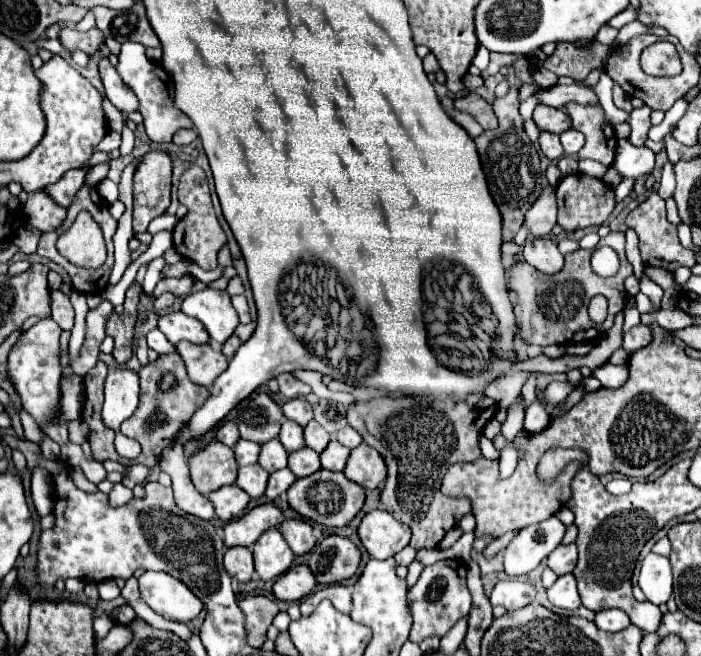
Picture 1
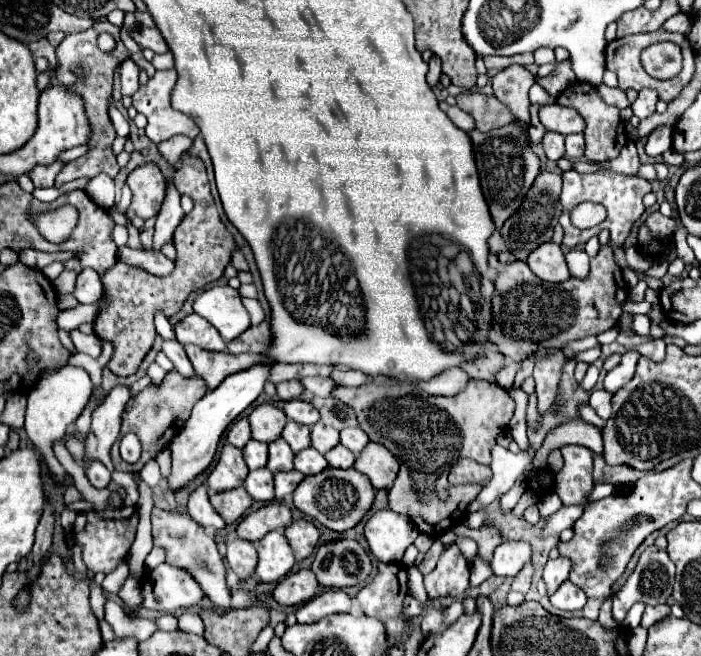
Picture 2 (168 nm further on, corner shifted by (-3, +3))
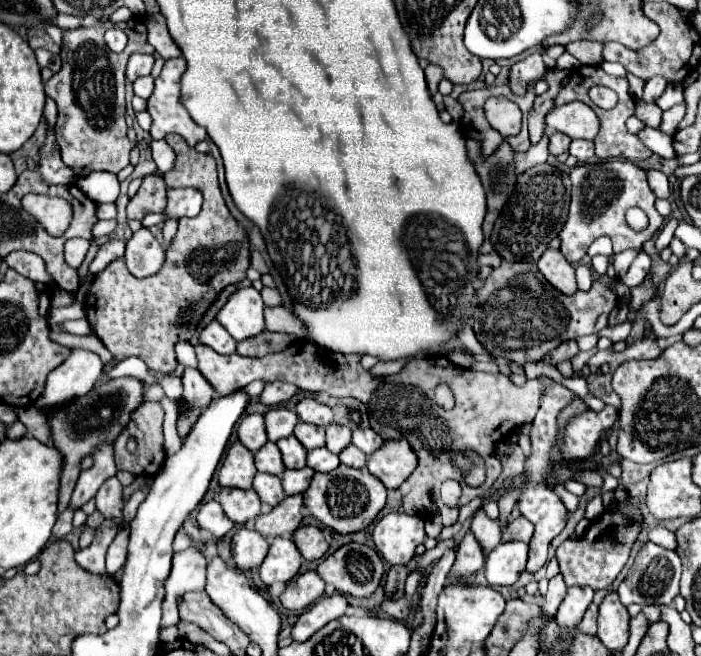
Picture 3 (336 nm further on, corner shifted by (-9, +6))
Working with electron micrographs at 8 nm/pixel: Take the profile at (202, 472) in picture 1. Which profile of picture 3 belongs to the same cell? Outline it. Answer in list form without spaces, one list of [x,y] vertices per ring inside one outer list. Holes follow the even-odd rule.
[[[233,443],[219,469],[219,483],[223,487],[251,489],[251,481],[257,469],[253,465],[253,453],[241,443]]]

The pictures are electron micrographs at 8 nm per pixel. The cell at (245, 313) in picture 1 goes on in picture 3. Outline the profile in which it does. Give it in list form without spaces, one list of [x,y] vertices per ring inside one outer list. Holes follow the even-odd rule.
[[[265,307],[265,327],[269,331],[281,333],[295,333],[299,339],[305,335],[303,323],[283,307]]]

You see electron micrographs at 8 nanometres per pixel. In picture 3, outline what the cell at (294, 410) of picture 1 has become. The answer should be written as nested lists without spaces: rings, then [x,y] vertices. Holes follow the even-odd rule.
[[[305,397],[297,403],[295,407],[299,419],[303,423],[311,423],[311,425],[319,425],[319,427],[327,427],[333,421],[331,409],[319,401],[315,401],[313,397]]]

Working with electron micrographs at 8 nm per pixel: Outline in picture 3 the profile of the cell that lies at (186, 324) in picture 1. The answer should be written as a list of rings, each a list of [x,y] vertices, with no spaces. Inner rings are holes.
[[[211,321],[199,335],[199,341],[203,345],[213,347],[215,351],[223,353],[223,355],[231,355],[235,353],[235,341],[231,341],[231,335],[227,335],[227,331],[223,329],[223,325],[219,325],[219,321]]]

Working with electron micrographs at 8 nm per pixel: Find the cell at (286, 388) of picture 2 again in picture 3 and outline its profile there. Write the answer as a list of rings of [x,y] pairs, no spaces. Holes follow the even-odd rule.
[[[273,381],[267,383],[263,393],[261,393],[261,403],[265,405],[279,405],[279,403],[287,403],[295,393],[299,391],[299,387],[291,385],[291,383],[283,383],[283,381]]]

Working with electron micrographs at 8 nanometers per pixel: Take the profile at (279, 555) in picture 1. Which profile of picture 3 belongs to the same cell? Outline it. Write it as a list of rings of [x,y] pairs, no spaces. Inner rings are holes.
[[[275,537],[269,545],[269,553],[261,563],[261,579],[265,585],[273,583],[287,583],[291,577],[297,575],[301,567],[301,553],[293,539],[289,537]]]

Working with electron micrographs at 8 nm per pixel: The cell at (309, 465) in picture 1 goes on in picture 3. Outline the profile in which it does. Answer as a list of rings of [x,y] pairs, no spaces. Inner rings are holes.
[[[313,449],[307,453],[307,465],[315,471],[333,471],[339,467],[339,457],[329,449]]]

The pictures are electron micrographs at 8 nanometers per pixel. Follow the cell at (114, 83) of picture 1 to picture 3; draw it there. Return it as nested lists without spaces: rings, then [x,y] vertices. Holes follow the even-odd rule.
[[[141,53],[131,55],[129,65],[127,65],[127,79],[135,81],[143,75],[149,75],[151,69],[153,69],[153,61],[155,61],[153,55],[141,55]]]

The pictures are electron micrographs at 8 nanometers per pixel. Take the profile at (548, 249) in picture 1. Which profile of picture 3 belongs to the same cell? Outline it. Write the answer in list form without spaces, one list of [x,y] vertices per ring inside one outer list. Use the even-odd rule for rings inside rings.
[[[547,249],[541,259],[537,261],[539,271],[543,277],[561,293],[573,295],[577,291],[577,281],[575,281],[575,269],[573,265],[559,253],[559,249]]]

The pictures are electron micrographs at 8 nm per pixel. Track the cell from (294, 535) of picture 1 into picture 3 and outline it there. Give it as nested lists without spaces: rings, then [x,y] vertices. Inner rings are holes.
[[[301,525],[295,533],[293,533],[293,541],[297,545],[297,549],[301,551],[301,555],[307,559],[307,561],[313,561],[313,559],[321,559],[327,551],[327,541],[321,533],[319,527],[315,525]]]

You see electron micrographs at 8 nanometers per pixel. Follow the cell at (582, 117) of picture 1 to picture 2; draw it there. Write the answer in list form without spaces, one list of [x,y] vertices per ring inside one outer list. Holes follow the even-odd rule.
[[[575,80],[575,82],[557,98],[557,104],[561,104],[561,106],[571,106],[571,108],[575,108],[575,110],[585,118],[585,122],[587,122],[587,128],[585,128],[585,142],[587,142],[585,156],[587,156],[589,162],[609,162],[609,160],[613,160],[613,158],[619,156],[621,148],[627,144],[625,124],[623,124],[621,118],[619,118],[619,108],[605,104],[593,84]]]

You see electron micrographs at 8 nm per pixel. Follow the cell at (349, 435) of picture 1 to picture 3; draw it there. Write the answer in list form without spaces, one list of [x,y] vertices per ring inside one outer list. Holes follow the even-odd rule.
[[[355,429],[351,443],[355,447],[359,447],[363,453],[371,455],[373,451],[377,451],[383,445],[383,439],[373,429]]]

